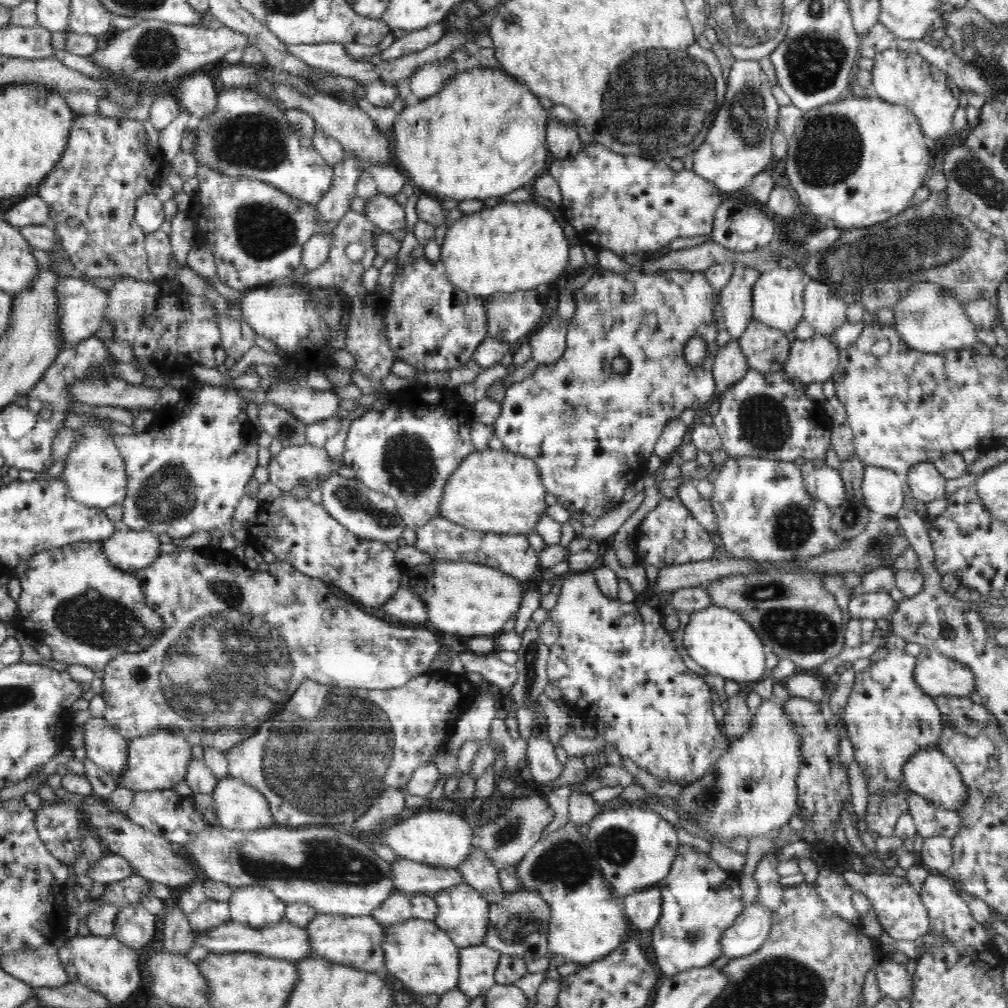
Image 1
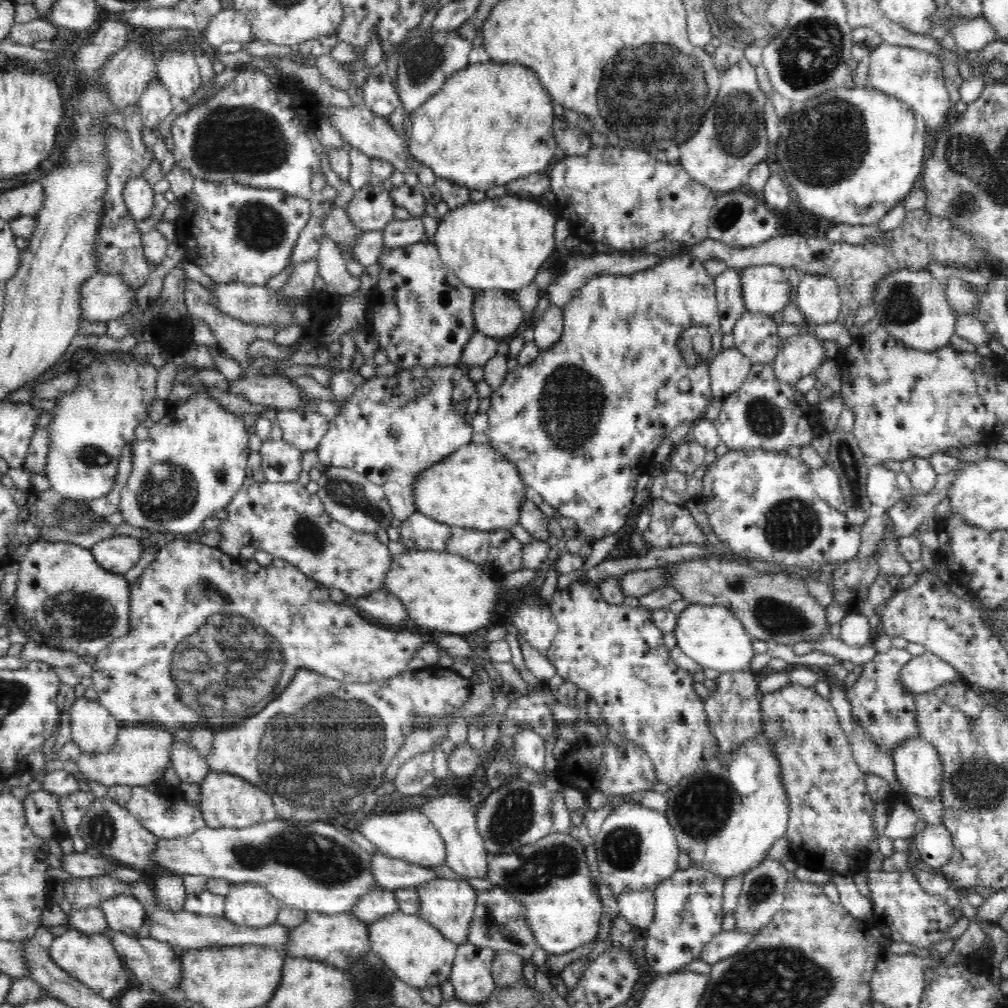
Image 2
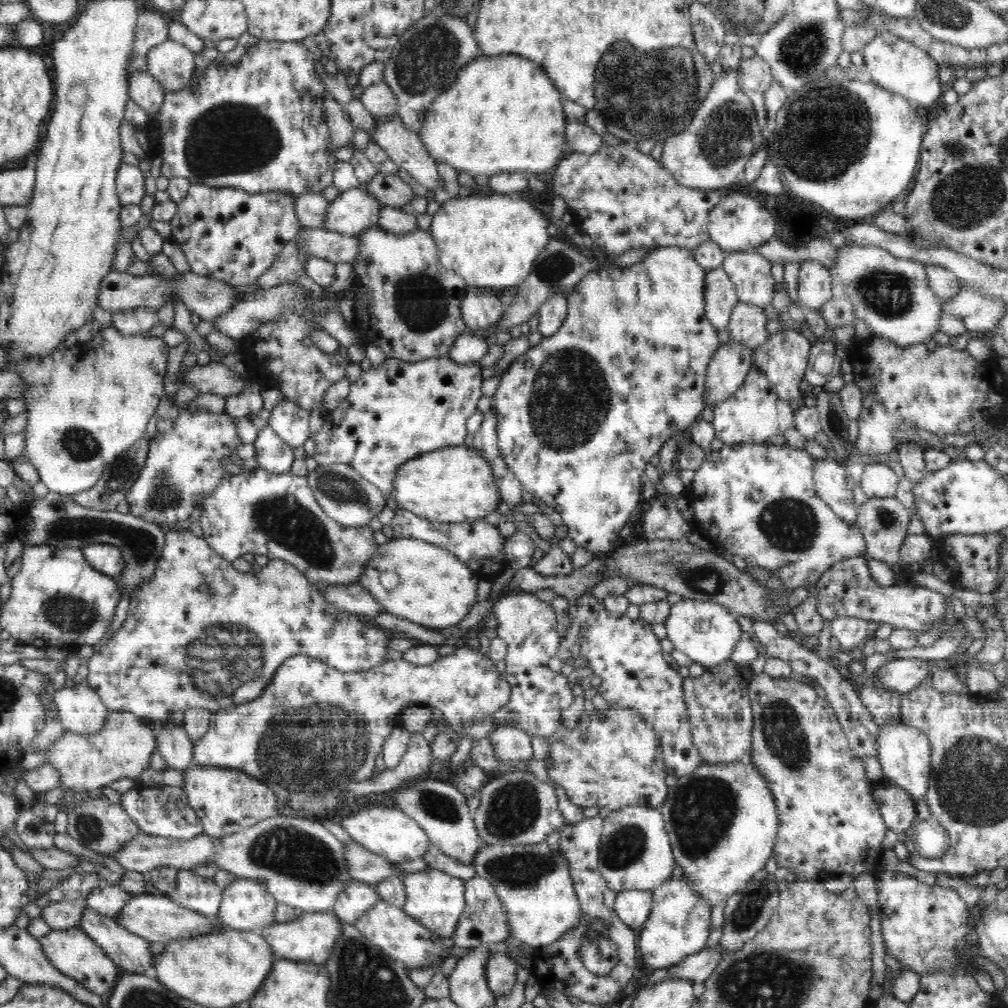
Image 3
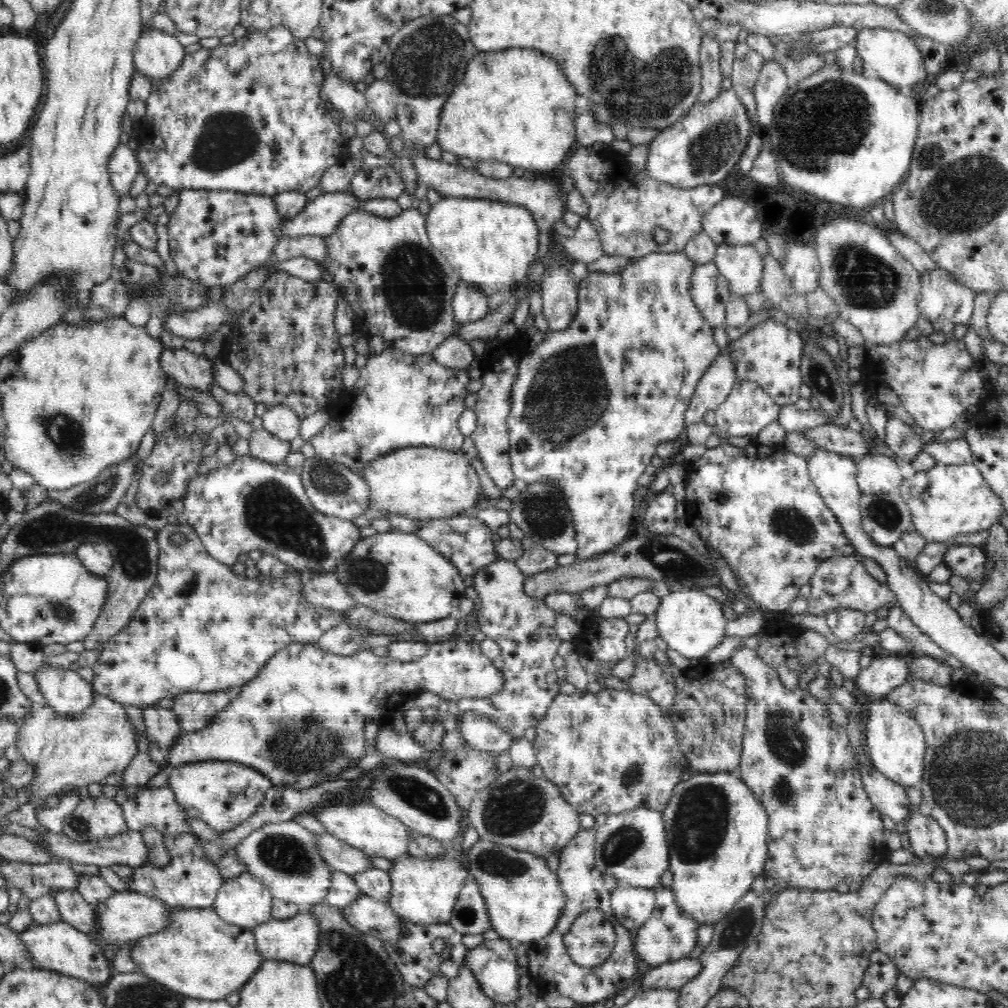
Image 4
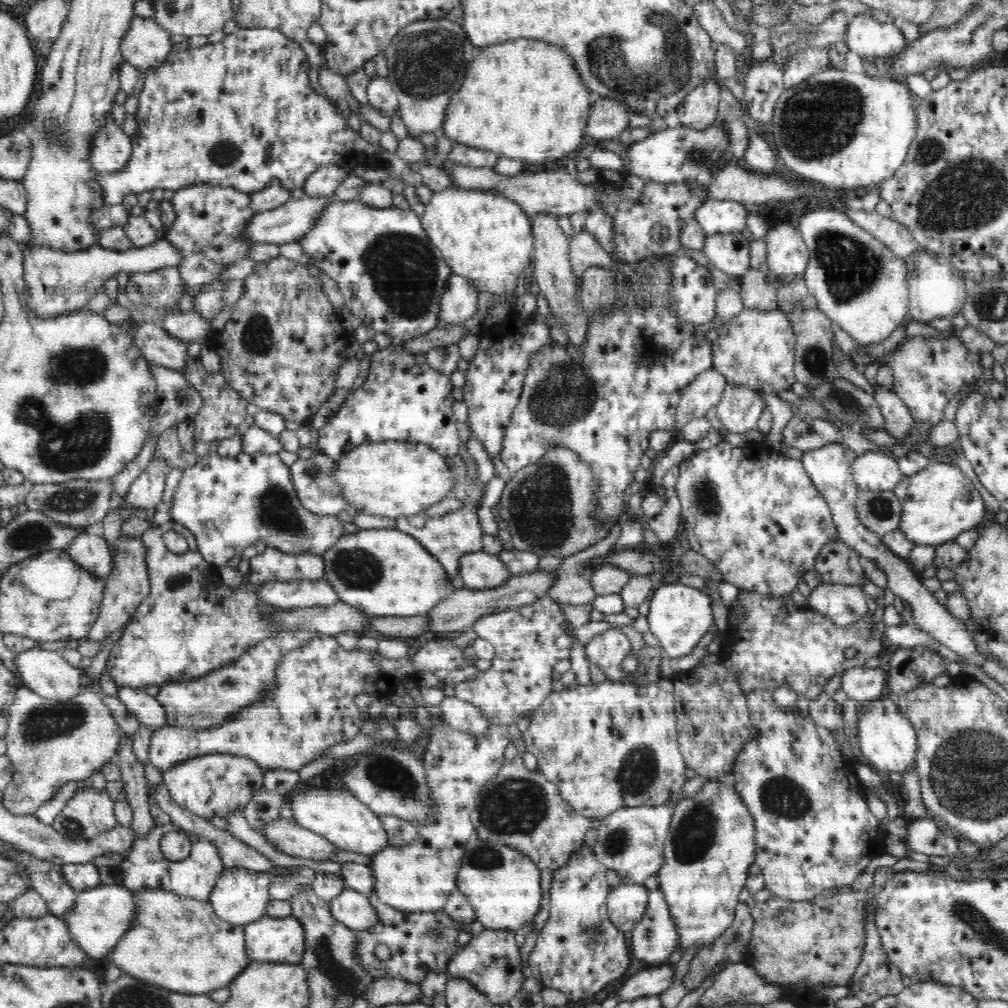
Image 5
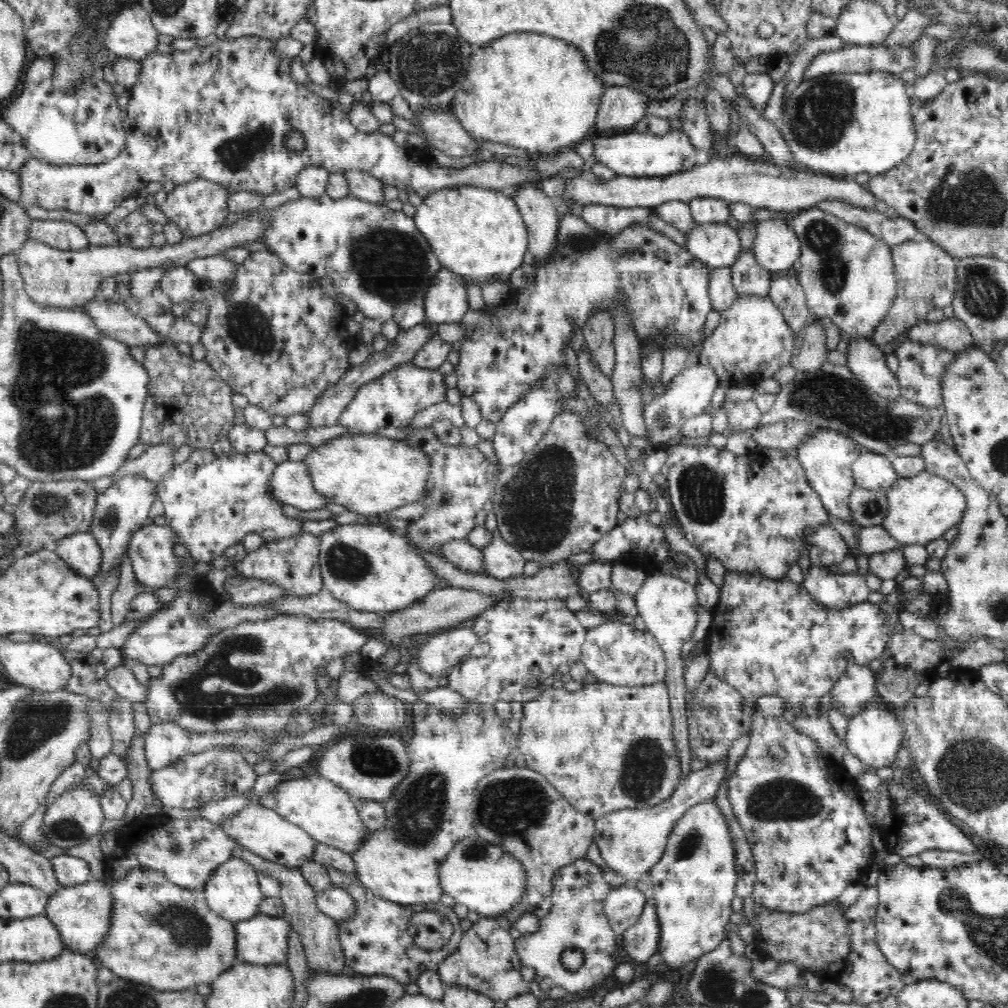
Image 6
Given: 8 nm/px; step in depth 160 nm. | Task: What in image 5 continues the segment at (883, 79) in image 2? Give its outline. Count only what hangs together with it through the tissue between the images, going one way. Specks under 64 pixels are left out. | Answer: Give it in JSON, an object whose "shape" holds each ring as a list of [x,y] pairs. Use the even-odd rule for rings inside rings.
{"shape":[[[858,14],[852,18],[843,42],[849,51],[882,63],[899,56],[907,45],[898,22],[884,24],[874,20],[871,14]]]}

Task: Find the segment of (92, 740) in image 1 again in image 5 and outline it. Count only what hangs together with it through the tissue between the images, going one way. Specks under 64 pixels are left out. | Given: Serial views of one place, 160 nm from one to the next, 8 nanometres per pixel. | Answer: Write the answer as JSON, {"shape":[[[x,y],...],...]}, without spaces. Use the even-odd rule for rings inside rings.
{"shape":[[[30,648],[15,654],[14,664],[23,686],[33,690],[36,694],[53,701],[67,701],[75,697],[81,690],[81,679],[83,675],[80,668],[70,665],[61,655],[61,650],[52,651]]]}

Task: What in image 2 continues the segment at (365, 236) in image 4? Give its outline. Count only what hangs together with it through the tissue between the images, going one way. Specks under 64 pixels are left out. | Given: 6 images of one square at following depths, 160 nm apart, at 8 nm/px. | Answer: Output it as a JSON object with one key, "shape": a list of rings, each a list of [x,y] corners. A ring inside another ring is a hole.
{"shape":[[[422,241],[415,242],[414,244],[409,244],[406,246],[401,246],[398,248],[386,249],[380,253],[377,263],[380,265],[380,278],[378,278],[377,287],[378,294],[381,298],[381,303],[376,306],[376,308],[370,308],[369,310],[374,310],[371,313],[371,320],[368,322],[367,329],[376,340],[379,342],[380,350],[384,351],[392,364],[396,364],[398,369],[411,369],[415,366],[421,367],[431,367],[431,366],[452,366],[458,365],[461,362],[461,354],[463,353],[464,345],[473,337],[476,332],[474,317],[473,317],[473,306],[477,292],[465,286],[460,280],[457,279],[455,274],[448,270],[448,267],[442,263],[439,257],[439,252],[437,246],[430,242],[424,243]]]}

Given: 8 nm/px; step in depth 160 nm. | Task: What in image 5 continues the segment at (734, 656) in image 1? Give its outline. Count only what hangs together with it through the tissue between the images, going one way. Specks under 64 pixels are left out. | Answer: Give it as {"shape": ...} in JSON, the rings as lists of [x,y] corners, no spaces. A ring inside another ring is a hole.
{"shape":[[[670,583],[656,588],[650,598],[646,619],[650,625],[649,632],[660,642],[662,653],[670,658],[682,658],[688,654],[697,646],[700,638],[713,629],[715,622],[708,593],[683,583]]]}

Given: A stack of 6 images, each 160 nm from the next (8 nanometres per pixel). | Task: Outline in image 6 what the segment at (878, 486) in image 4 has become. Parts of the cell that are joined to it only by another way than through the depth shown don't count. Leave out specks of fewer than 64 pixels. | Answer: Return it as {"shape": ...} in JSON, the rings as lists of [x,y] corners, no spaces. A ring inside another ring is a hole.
{"shape":[[[867,451],[851,464],[855,487],[867,490],[890,489],[900,480],[889,456]]]}

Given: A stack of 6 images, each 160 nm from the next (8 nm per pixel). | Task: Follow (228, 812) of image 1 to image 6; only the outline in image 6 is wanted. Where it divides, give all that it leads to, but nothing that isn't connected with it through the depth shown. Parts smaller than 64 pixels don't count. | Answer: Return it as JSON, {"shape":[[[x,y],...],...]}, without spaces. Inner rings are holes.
{"shape":[[[214,747],[196,754],[189,754],[171,766],[151,770],[149,783],[154,796],[162,806],[190,810],[200,808],[208,801],[219,801],[226,797],[246,795],[253,789],[258,775],[245,758],[233,748]]]}

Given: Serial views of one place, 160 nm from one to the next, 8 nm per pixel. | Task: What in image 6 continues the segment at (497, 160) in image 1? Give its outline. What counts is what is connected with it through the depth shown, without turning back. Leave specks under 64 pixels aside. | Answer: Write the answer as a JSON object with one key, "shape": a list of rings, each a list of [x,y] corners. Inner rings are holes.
{"shape":[[[510,33],[476,47],[462,88],[452,98],[451,110],[462,127],[477,141],[524,149],[529,155],[550,155],[574,148],[585,140],[596,124],[605,86],[588,67],[584,53],[572,44],[546,34]]]}

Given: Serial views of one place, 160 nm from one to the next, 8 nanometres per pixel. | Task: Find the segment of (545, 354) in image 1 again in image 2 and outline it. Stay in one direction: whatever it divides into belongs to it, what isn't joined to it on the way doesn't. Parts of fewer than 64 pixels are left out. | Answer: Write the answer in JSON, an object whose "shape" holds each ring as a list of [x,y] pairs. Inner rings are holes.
{"shape":[[[549,304],[546,312],[533,325],[534,341],[539,351],[549,349],[563,333],[563,309]]]}

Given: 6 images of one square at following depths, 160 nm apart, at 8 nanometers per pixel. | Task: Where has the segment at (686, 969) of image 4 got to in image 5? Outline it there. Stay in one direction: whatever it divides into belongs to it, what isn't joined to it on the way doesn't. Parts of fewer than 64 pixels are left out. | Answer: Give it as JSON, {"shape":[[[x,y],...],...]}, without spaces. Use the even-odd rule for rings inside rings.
{"shape":[[[665,963],[633,975],[618,993],[621,1001],[632,1001],[644,996],[659,996],[674,982],[675,969],[671,964]]]}

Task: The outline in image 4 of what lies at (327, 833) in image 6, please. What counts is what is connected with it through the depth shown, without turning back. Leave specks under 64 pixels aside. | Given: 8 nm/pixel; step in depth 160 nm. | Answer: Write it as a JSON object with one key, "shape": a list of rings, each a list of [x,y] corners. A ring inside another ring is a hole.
{"shape":[[[333,801],[329,805],[312,809],[309,814],[323,824],[326,833],[360,849],[370,857],[380,856],[392,861],[408,852],[409,829],[407,826],[372,803],[368,804],[368,801],[354,804],[354,806]]]}

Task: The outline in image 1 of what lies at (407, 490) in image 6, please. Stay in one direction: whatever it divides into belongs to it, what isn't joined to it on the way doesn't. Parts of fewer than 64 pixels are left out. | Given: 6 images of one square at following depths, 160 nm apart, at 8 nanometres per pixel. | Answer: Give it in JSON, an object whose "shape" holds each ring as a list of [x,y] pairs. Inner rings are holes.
{"shape":[[[478,450],[460,461],[456,470],[444,486],[444,496],[440,500],[440,517],[449,522],[460,524],[466,529],[482,533],[529,534],[536,530],[536,522],[547,514],[545,502],[546,489],[540,483],[540,473],[536,463],[528,457],[506,450]]]}

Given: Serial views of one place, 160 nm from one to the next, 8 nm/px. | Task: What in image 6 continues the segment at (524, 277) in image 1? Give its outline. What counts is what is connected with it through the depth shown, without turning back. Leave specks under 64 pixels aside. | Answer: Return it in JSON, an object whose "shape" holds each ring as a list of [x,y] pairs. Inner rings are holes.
{"shape":[[[477,186],[443,188],[416,206],[413,216],[442,266],[462,276],[496,278],[510,282],[513,270],[523,263],[528,231],[515,200],[508,192]]]}

